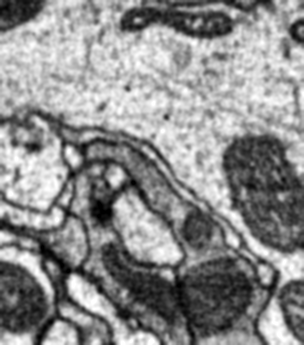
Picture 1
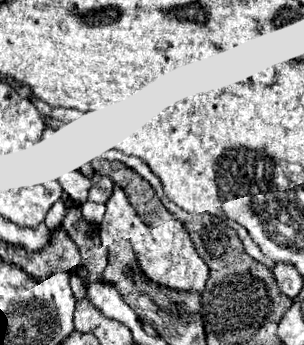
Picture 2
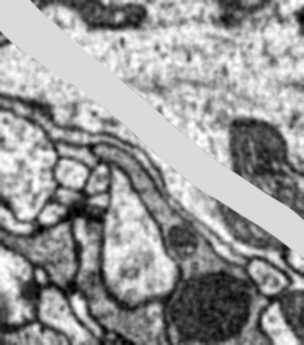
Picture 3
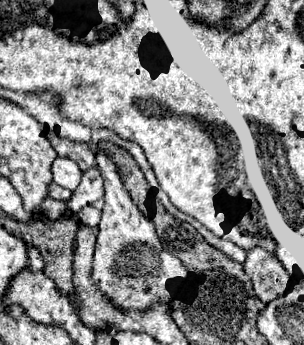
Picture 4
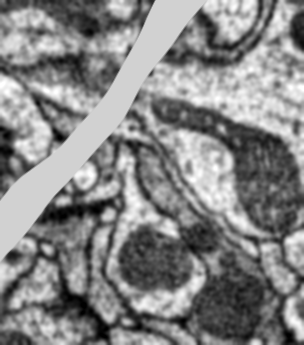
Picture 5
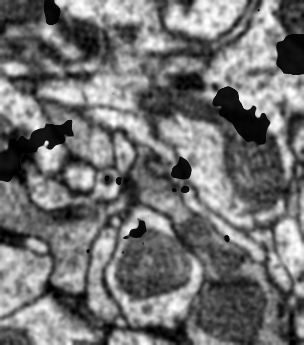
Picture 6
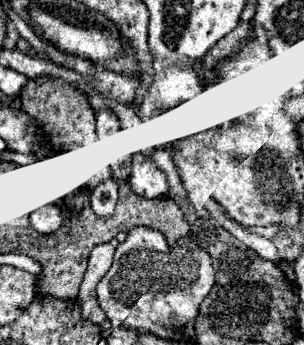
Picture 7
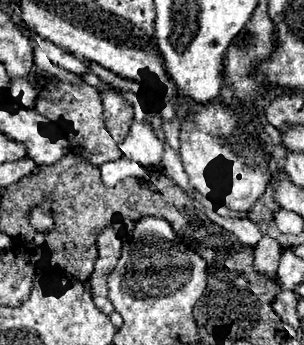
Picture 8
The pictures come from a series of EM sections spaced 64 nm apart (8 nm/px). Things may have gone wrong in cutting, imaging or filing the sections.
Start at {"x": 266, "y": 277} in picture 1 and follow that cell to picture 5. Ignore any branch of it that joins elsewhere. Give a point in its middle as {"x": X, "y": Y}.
{"x": 272, "y": 263}

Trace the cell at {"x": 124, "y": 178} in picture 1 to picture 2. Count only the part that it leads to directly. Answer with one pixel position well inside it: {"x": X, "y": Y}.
{"x": 101, "y": 189}

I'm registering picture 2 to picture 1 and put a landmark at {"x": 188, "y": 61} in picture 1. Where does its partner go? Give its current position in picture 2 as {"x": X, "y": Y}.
{"x": 167, "y": 49}

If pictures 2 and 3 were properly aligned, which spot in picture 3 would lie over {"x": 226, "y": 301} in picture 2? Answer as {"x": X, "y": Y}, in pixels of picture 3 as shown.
{"x": 195, "y": 297}

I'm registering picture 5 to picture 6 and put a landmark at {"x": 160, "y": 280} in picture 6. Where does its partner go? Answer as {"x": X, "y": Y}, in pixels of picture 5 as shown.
{"x": 165, "y": 280}

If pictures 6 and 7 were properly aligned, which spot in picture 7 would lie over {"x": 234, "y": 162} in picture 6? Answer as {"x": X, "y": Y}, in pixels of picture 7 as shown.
{"x": 253, "y": 179}

